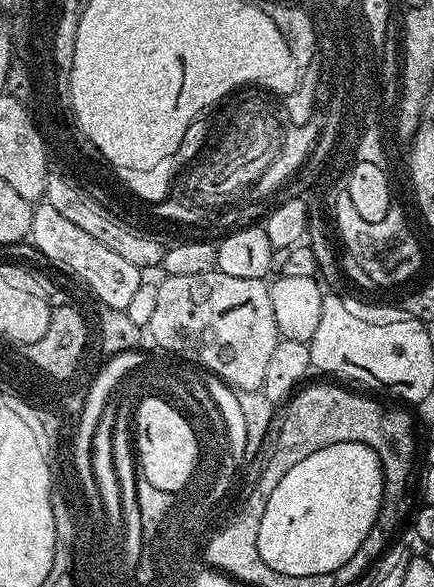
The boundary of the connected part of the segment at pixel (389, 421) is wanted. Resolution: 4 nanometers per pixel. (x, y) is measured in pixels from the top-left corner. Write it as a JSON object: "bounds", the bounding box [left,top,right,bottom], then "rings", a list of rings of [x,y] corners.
{"bounds":[274,385,416,539],"rings":[[[305,385],[299,392],[293,393],[287,403],[288,411],[284,414],[284,420],[278,426],[284,434],[276,430],[274,436],[304,438],[308,446],[318,446],[320,449],[332,444],[332,438],[343,438],[345,442],[361,442],[375,450],[384,470],[384,497],[388,499],[380,508],[384,513],[384,522],[380,522],[380,526],[384,526],[384,535],[391,539],[400,522],[400,506],[392,502],[392,498],[403,496],[408,486],[408,477],[412,474],[412,461],[416,458],[416,434],[412,431],[412,418],[404,410],[387,410],[384,406],[376,410],[370,399],[360,394],[351,394],[344,387],[347,385],[336,385],[340,386]]]}

